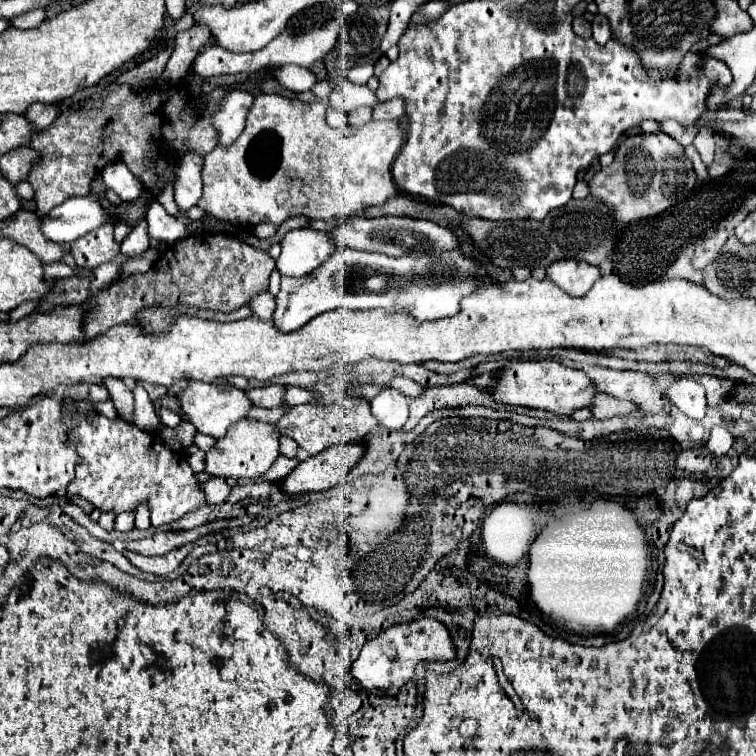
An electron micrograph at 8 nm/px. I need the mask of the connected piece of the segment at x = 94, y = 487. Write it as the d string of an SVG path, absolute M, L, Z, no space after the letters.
M96 414L92 422L86 422L82 416L80 426L70 432L70 438L82 462L76 466L76 478L66 488L68 496L82 496L96 508L102 508L102 512L116 510L116 514L136 510L140 502L148 502L154 526L174 522L204 504L204 494L186 462L186 452L180 452L178 458L156 434L142 432L122 418L110 420Z

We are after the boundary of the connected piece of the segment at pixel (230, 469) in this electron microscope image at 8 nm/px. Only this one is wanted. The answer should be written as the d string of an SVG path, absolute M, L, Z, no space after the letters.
M238 420L226 436L216 440L216 444L206 452L206 464L204 472L216 478L258 478L264 474L272 462L280 456L278 452L278 440L280 434L274 430L272 424L256 422L256 420Z

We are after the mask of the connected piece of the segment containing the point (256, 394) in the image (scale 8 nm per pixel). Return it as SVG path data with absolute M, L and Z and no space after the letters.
M268 384L268 386L262 386L262 388L252 388L252 390L246 390L246 396L250 398L252 406L276 408L276 406L282 402L284 390L286 390L284 386L278 386L278 384Z

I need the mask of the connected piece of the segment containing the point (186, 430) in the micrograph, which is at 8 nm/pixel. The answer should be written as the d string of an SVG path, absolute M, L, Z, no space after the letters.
M182 422L182 426L174 428L162 428L160 430L160 438L168 442L168 446L176 448L176 450L186 450L190 444L194 444L194 434L196 428L190 422Z

